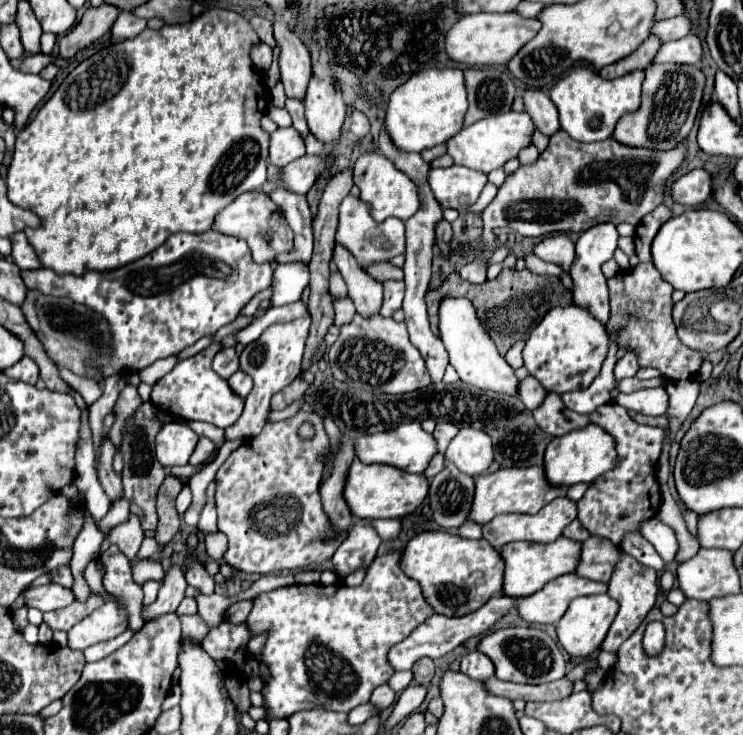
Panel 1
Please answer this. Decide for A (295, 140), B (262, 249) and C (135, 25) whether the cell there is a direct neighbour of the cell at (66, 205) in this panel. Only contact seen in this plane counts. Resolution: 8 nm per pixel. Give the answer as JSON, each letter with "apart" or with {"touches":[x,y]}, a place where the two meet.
{"A":{"touches":[268,148]},"B":{"touches":[230,203]},"C":{"touches":[131,37]}}

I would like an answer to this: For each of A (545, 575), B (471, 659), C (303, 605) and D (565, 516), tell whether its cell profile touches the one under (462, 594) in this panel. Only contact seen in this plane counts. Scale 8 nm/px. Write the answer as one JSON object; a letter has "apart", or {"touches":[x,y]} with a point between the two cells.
{"A":{"touches":[503,569]},"B":"apart","C":{"touches":[415,581]},"D":{"touches":[490,543]}}

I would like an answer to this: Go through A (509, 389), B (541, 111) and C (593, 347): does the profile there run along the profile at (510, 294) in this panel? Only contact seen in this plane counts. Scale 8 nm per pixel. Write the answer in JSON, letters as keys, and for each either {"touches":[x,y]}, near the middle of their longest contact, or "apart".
{"A":{"touches":[476,315]},"B":"apart","C":{"touches":[545,315]}}

